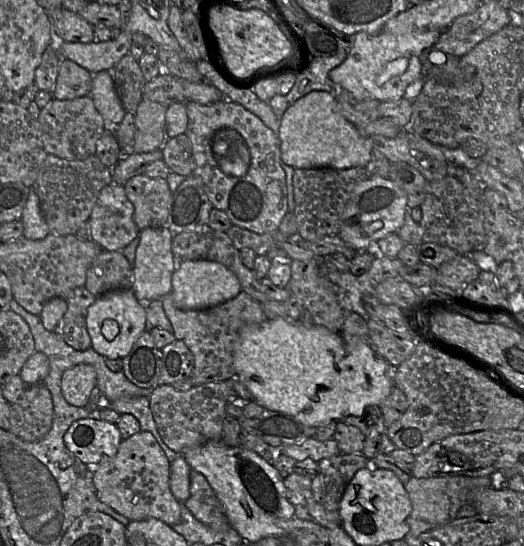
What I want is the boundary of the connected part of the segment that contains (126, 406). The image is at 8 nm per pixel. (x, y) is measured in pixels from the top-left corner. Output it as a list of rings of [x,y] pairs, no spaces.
[[[147,396],[119,398],[115,401],[104,401],[104,399],[102,399],[99,408],[101,407],[113,409],[119,414],[128,413],[133,415],[139,421],[141,431],[148,431],[153,434],[170,463],[178,456],[160,436]]]

